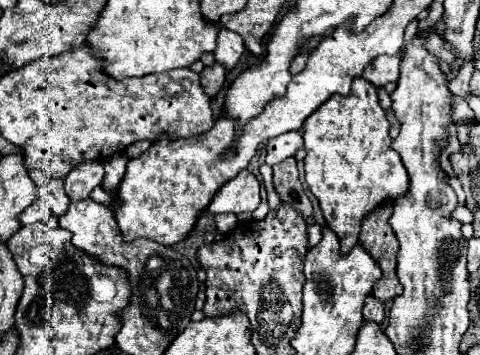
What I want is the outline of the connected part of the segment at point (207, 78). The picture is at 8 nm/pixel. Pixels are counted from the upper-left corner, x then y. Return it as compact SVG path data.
M214 62L212 66L208 66L208 68L202 70L200 78L202 78L200 84L204 86L206 96L208 96L208 98L214 98L214 96L222 90L222 86L224 86L224 82L226 82L226 70L224 70L224 66L220 66L218 62Z

